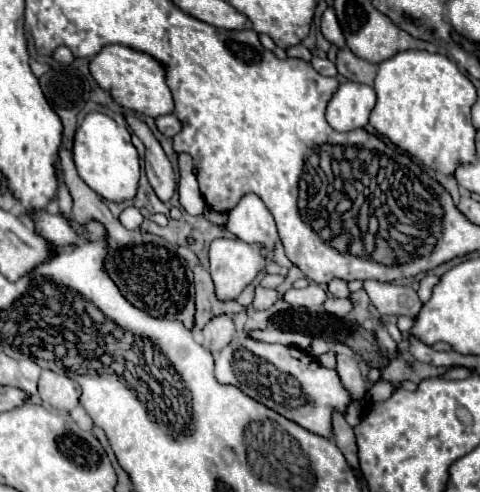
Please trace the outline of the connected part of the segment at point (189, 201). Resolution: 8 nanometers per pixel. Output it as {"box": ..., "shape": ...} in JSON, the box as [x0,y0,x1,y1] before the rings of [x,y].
{"box":[179,154,205,216],"shape":[[[189,154],[179,156],[179,202],[181,208],[191,216],[201,216],[205,212],[205,200],[201,198],[197,178],[193,174],[193,162]]]}

